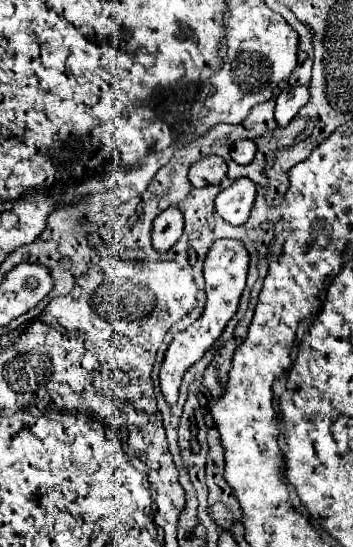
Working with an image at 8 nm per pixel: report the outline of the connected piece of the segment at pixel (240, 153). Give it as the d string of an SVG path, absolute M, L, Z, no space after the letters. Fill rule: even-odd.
M237 140L231 148L231 158L237 162L237 164L249 164L253 158L255 158L255 142L253 140Z

